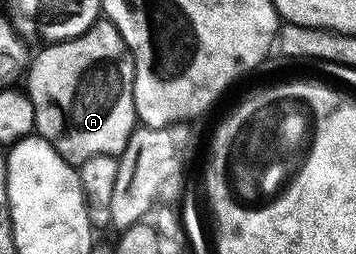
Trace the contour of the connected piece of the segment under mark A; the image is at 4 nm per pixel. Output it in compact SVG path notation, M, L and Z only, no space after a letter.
M100 19L93 22L87 30L81 35L77 35L68 41L56 41L47 43L42 46L44 49L39 54L30 58L29 64L25 70L25 91L29 95L29 99L33 103L33 115L35 116L35 133L44 137L50 145L56 149L61 156L71 165L78 167L81 163L85 163L85 159L93 159L93 155L109 155L110 157L118 157L121 151L125 151L125 143L129 143L131 132L137 128L137 118L135 116L135 100L133 99L133 83L135 82L135 64L133 63L133 55L129 51L129 47L125 43L125 39L121 39L121 31L117 31L117 27L111 21Z

